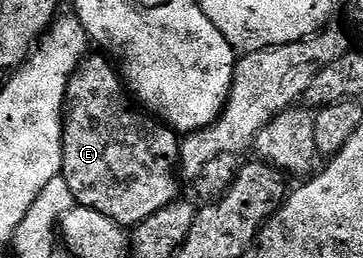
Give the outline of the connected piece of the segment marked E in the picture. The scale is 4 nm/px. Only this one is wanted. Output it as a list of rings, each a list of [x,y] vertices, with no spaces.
[[[87,56],[71,75],[70,86],[66,88],[60,176],[67,181],[78,205],[100,211],[100,215],[108,215],[108,219],[117,225],[133,227],[156,215],[156,211],[162,207],[168,207],[179,200],[178,177],[174,174],[174,168],[178,165],[178,156],[183,156],[184,149],[179,134],[170,125],[145,112],[134,113],[131,94],[119,70],[110,66],[109,56],[101,56]]]

